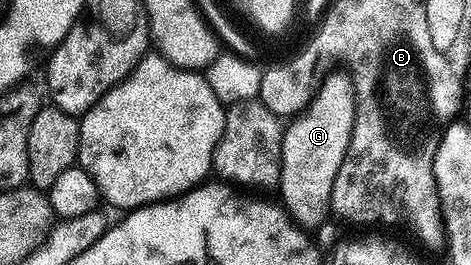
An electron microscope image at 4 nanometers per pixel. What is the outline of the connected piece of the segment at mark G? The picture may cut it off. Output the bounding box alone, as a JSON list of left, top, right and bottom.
[279,71,356,226]

